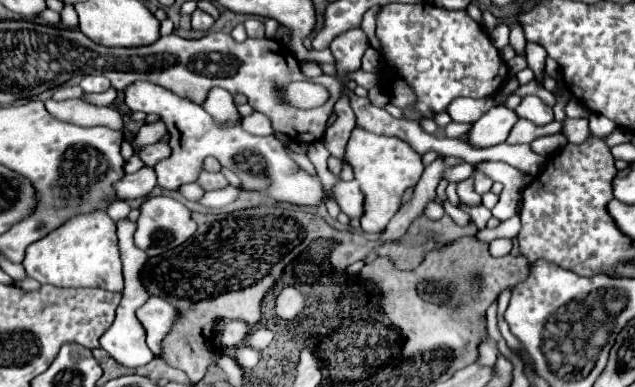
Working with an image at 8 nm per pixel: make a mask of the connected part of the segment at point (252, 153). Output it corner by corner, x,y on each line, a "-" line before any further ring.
135,82
127,86
125,104
131,110
153,112
159,114
169,130
169,144
173,154
167,160
155,164
157,176
167,176
167,182
195,182
199,168
207,156
215,156
221,166
229,168
243,180
243,190
259,190
259,194
267,194
277,202
287,202
295,206
319,206
327,200
323,184
317,176
301,170
283,150
275,136
253,136
241,130
239,124
219,128
213,118
195,102
185,100
171,90
147,82

